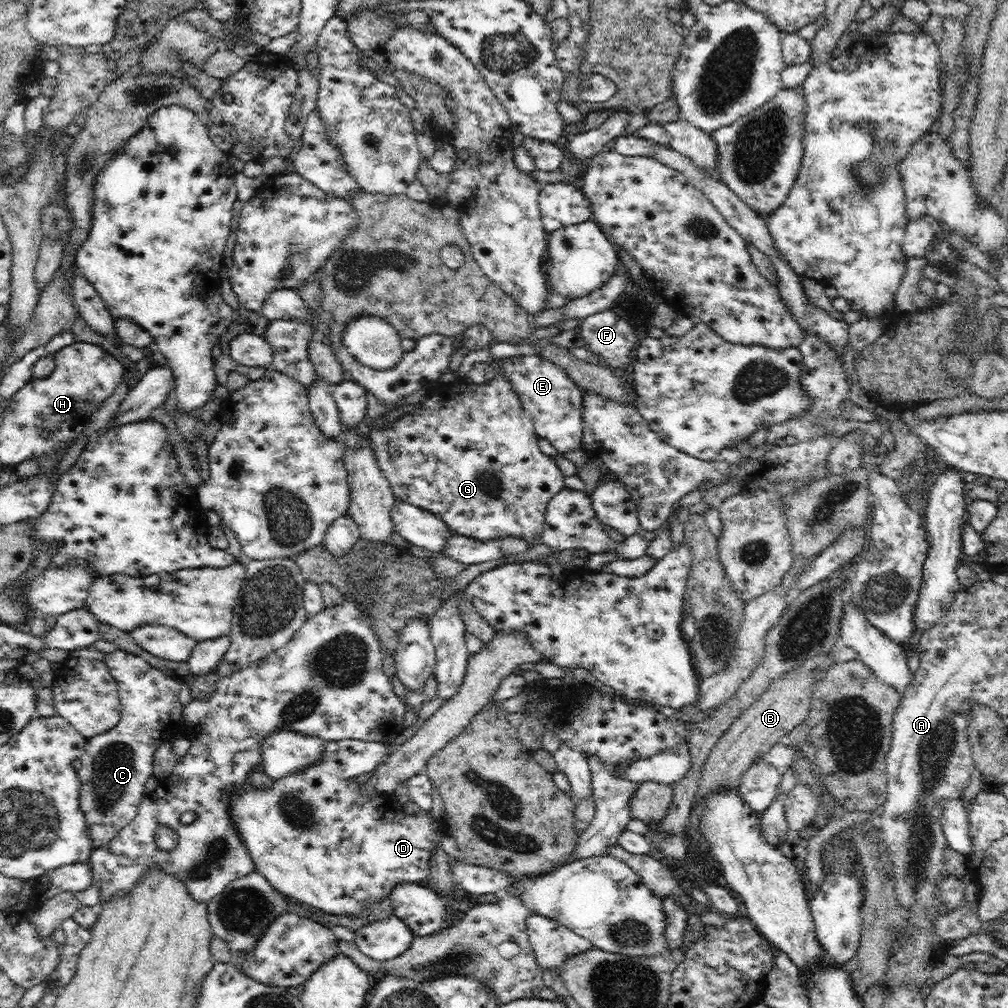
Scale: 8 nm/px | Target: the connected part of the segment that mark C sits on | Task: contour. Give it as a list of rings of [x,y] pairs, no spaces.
[[[117,649],[106,654],[104,662],[118,687],[121,711],[118,724],[92,738],[87,739],[84,754],[80,757],[80,809],[86,816],[87,826],[92,835],[94,849],[108,846],[127,824],[130,824],[138,814],[138,810],[145,794],[146,781],[153,776],[154,755],[162,742],[169,741],[173,735],[183,727],[181,720],[184,706],[179,701],[181,682],[168,678],[166,673],[152,667],[141,656],[130,654]]]

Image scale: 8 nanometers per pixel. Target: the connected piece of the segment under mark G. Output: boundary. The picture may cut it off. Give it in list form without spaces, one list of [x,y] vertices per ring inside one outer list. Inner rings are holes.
[[[501,360],[491,362],[496,368],[495,375],[490,381],[484,384],[472,383],[468,378],[454,380],[451,383],[445,384],[439,382],[433,395],[428,395],[423,402],[415,404],[412,412],[404,413],[398,417],[393,423],[383,426],[384,422],[381,417],[374,419],[372,430],[368,436],[370,447],[374,451],[374,458],[378,463],[378,467],[382,469],[382,474],[390,483],[392,492],[394,493],[397,502],[406,502],[420,508],[426,509],[442,519],[452,534],[464,535],[472,537],[480,541],[489,541],[504,537],[516,537],[524,539],[526,543],[540,542],[543,526],[545,523],[545,514],[550,499],[564,488],[564,474],[558,469],[556,459],[547,456],[540,451],[538,447],[539,437],[536,435],[535,427],[531,417],[526,414],[526,411],[520,404],[520,397],[514,391],[512,383],[506,379],[504,373],[498,370],[501,366]]]

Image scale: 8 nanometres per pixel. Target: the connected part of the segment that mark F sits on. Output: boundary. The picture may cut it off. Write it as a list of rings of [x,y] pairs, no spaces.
[[[610,308],[583,319],[580,335],[586,344],[585,349],[608,363],[608,367],[626,370],[633,362],[639,340],[633,328],[628,326]]]

